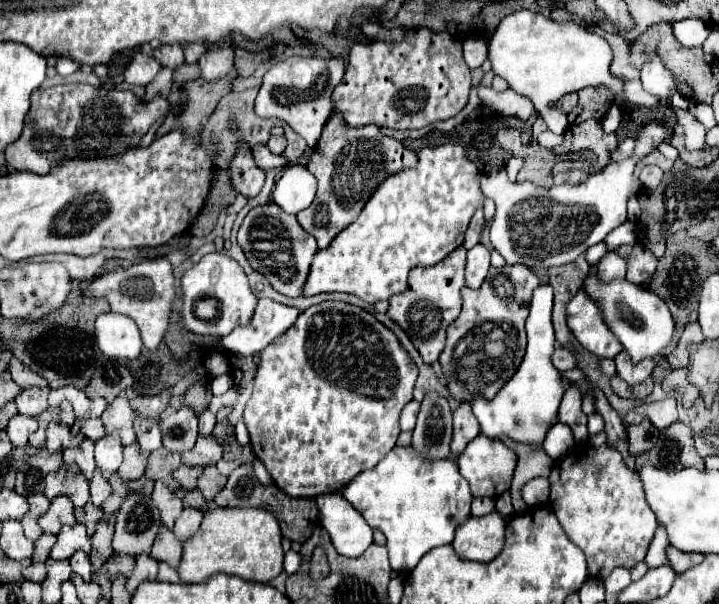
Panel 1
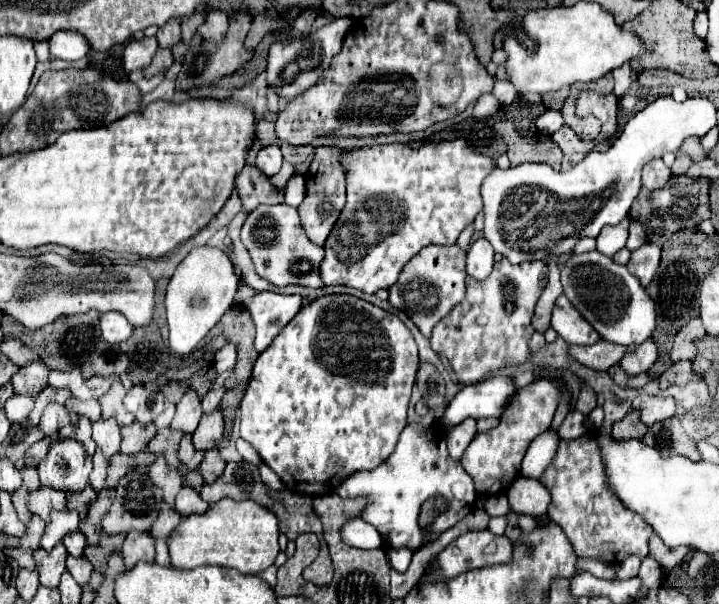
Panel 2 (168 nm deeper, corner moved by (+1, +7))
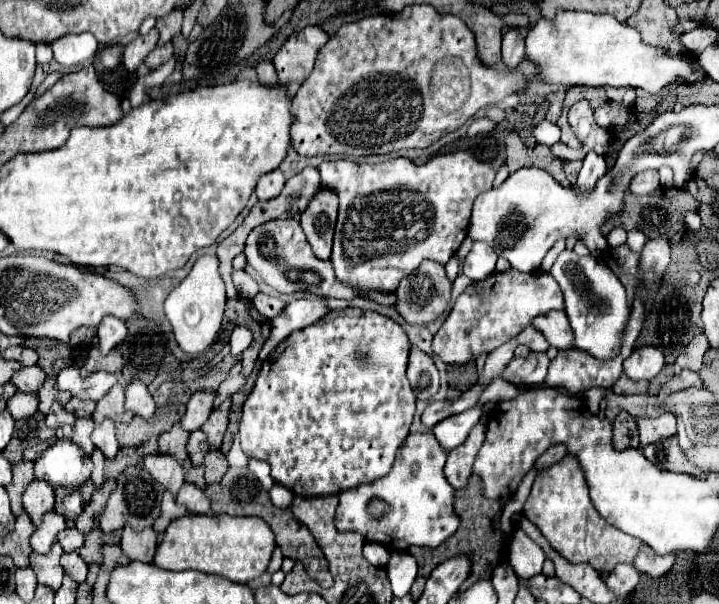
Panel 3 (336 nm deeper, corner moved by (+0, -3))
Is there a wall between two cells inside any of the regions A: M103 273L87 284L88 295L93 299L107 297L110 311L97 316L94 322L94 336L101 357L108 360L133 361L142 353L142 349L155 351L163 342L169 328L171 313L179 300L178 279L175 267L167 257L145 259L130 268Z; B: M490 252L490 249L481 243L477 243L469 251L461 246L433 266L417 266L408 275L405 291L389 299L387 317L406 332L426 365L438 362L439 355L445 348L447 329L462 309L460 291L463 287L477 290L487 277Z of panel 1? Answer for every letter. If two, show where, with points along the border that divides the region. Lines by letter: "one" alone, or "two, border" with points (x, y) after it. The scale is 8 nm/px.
A: two, border (110, 311), (117, 311), (132, 319), (140, 332), (144, 348)
B: two, border (466, 251), (463, 270), (465, 286)

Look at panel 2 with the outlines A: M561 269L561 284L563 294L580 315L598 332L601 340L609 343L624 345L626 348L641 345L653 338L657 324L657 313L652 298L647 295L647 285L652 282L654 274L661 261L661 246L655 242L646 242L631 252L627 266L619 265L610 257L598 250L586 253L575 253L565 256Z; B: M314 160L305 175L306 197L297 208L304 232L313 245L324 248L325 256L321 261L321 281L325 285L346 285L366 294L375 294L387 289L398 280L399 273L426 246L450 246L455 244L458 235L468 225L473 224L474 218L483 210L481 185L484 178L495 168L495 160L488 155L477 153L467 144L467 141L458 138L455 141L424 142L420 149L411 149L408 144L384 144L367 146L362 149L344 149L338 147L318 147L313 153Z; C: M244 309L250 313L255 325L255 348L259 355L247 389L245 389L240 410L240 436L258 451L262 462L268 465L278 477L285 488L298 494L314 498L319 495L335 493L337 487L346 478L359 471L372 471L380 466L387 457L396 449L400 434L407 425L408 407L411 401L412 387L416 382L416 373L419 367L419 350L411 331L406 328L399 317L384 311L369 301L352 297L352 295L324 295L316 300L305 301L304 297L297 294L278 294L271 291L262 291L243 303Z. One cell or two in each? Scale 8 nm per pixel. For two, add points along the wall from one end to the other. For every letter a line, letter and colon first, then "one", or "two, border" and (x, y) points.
A: two, border (627, 266), (627, 269), (646, 288)
B: two, border (342, 150), (338, 159), (344, 173), (345, 202), (323, 246)
C: two, border (306, 301), (283, 328), (259, 354)

